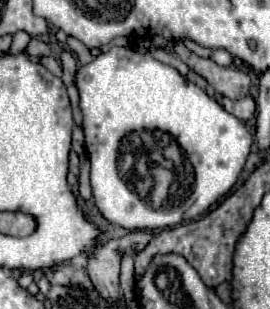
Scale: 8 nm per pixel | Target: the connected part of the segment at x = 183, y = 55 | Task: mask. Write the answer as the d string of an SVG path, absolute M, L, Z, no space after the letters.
M178 41L174 45L176 55L190 67L194 69L198 75L202 75L218 93L222 93L224 97L230 99L238 99L248 95L248 87L250 87L250 77L246 73L238 73L240 69L236 67L220 67L216 65L212 59L204 59L194 55L182 41Z

